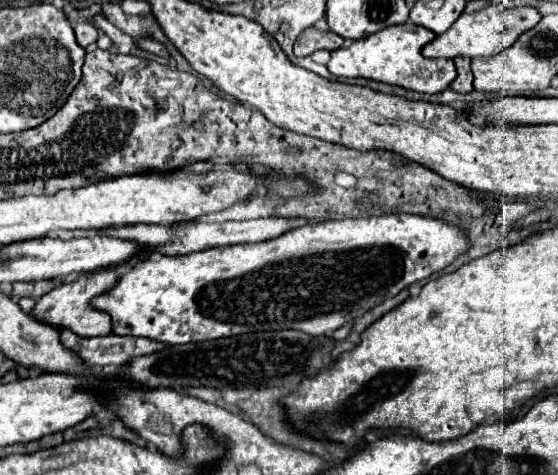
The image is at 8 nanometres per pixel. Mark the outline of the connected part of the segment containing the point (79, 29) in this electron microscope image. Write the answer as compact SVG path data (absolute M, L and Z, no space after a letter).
M77 23L75 25L75 37L77 37L77 43L85 49L87 45L97 41L97 29L91 23Z

